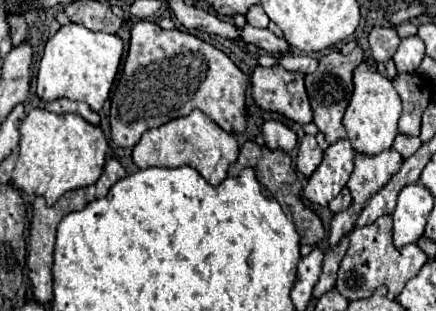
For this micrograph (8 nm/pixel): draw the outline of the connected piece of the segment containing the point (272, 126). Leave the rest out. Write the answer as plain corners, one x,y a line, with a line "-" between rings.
272,119
272,121
266,121
264,127
262,127
262,135
264,135
264,141
266,141
266,147
270,151
274,149
282,149
284,153
292,151
298,143
298,137
292,129
288,129
284,123

